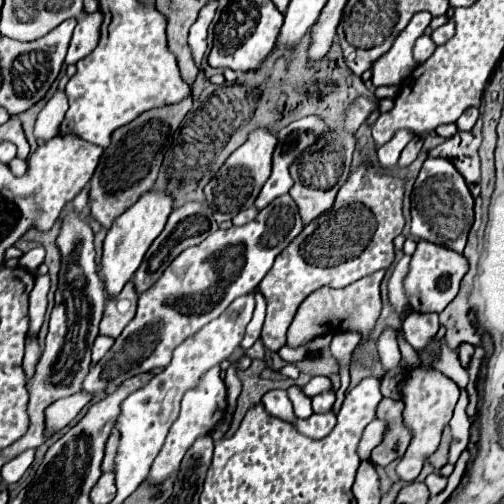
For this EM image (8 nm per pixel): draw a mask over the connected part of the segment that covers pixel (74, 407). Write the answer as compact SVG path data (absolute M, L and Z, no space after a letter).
M78 392L78 394L72 394L68 398L62 398L62 400L56 400L54 404L50 404L44 412L44 418L46 418L46 434L52 436L56 434L58 430L62 430L66 424L70 424L76 414L92 400L90 394L84 394L84 392Z

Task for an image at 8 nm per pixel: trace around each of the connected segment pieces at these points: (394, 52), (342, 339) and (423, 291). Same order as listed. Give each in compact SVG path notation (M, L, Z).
M416 12L408 26L398 34L394 44L386 54L382 54L372 64L372 82L374 86L398 86L410 72L416 68L416 60L412 58L412 46L418 36L428 28L432 20L430 12Z
M340 332L340 334L334 334L334 338L330 342L330 354L340 364L341 386L336 391L336 401L332 407L335 414L339 412L350 384L350 374L348 374L350 354L352 354L352 350L358 344L360 344L360 334L358 332Z
M418 240L416 252L410 260L410 270L404 278L404 292L418 312L442 312L458 294L460 280L468 272L468 262L462 254L456 254L444 246L436 246L426 240Z

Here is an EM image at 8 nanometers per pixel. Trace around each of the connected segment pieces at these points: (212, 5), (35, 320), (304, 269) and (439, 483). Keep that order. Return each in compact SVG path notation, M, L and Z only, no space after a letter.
M208 2L208 4L200 10L200 16L198 16L198 20L194 22L194 26L190 28L190 36L188 36L188 46L190 46L190 50L192 50L194 62L196 62L196 66L198 66L200 72L204 72L204 70L202 70L202 60L204 60L204 54L206 54L206 48L208 48L208 44L206 44L208 26L210 26L210 22L212 22L212 18L214 18L216 6L218 6L218 2Z
M36 276L36 286L30 294L30 328L28 328L28 338L38 336L42 324L44 324L44 316L46 316L46 294L50 290L50 276Z
M370 166L356 168L346 184L340 188L334 206L320 218L312 220L288 248L276 256L274 266L260 282L260 292L268 302L266 322L262 328L262 342L278 352L286 344L286 330L300 306L300 302L316 288L328 284L342 288L360 280L362 276L374 274L388 268L394 262L392 240L404 228L402 216L404 182L394 176L380 176Z
M432 472L432 474L424 480L424 484L428 486L430 494L434 496L434 494L438 494L438 492L442 492L442 490L446 488L446 478L444 478L444 476L440 476L438 472Z

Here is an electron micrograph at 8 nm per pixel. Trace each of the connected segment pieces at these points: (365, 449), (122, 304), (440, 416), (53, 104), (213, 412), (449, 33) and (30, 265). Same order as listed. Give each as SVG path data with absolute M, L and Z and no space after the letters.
M372 420L372 422L364 428L362 440L360 440L360 444L358 444L358 456L360 456L362 460L368 460L368 458L370 458L370 452L372 452L372 448L382 440L384 430L386 430L386 424L384 424L382 420Z
M130 280L118 296L106 302L104 318L100 322L100 334L118 338L120 332L126 328L126 324L134 318L136 302L138 302L138 292L134 288L134 282Z
M440 336L432 338L428 342L428 348L418 352L420 364L416 368L406 370L406 376L402 382L402 402L404 402L402 418L404 418L404 426L412 432L412 440L406 453L400 459L396 472L406 482L412 482L420 474L424 462L436 452L436 448L440 444L442 430L450 422L450 418L454 414L454 406L460 396L460 390L456 388L456 384L448 376L444 376L440 370L434 368L434 360L438 358L438 350L440 350Z
M58 90L48 102L46 106L42 108L42 112L38 114L38 120L36 120L36 126L34 126L34 136L38 140L50 140L58 134L58 126L64 118L68 110L68 100L64 96L62 90Z
M210 368L202 376L200 384L184 394L180 416L170 426L166 442L164 442L162 450L158 452L158 456L154 460L154 464L152 464L150 472L148 472L146 482L156 486L156 484L162 484L170 474L176 474L180 470L180 460L184 458L188 448L194 444L194 440L200 438L200 436L210 434L216 428L216 424L224 418L224 412L226 412L226 386L224 386L224 380L220 378L220 368Z
M450 20L446 24L434 30L431 34L433 42L438 46L446 43L455 33L455 23Z
M43 246L36 247L22 255L19 259L19 266L32 271L44 262L45 255Z

